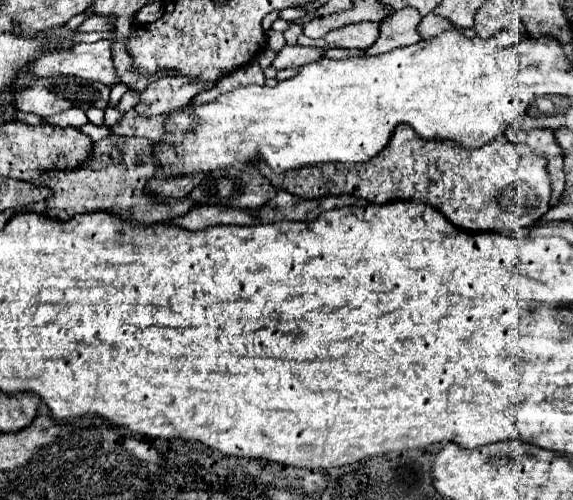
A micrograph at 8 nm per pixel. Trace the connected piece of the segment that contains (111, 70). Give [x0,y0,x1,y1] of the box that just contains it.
[32,39,120,85]

